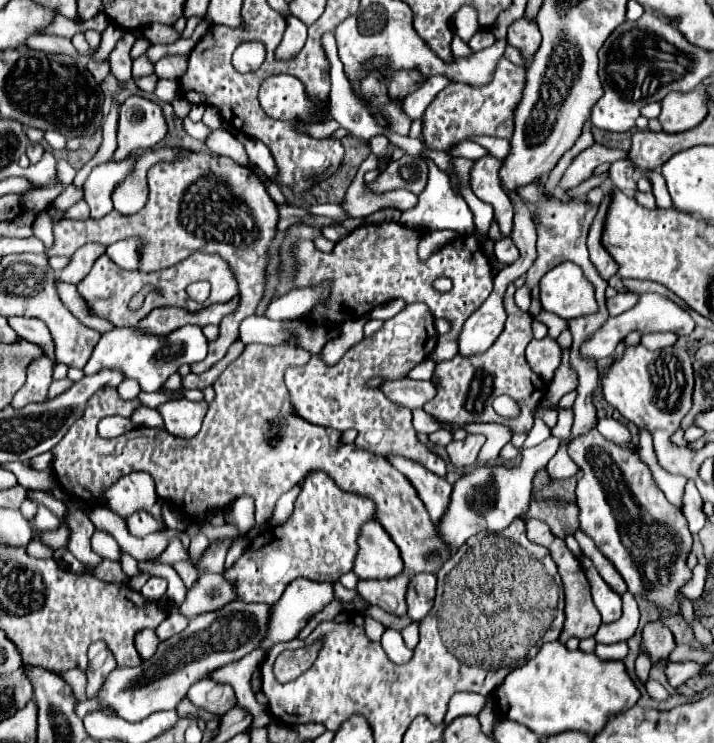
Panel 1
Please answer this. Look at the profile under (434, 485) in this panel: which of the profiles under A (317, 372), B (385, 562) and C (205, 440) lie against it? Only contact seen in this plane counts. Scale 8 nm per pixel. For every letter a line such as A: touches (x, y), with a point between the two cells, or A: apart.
A: touches (418, 463)
B: apart
C: touches (413, 488)

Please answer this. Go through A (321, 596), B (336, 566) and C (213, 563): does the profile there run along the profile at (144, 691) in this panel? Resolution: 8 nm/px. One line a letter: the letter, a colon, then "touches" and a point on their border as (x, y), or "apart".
A: touches (265, 627)
B: touches (254, 602)
C: apart

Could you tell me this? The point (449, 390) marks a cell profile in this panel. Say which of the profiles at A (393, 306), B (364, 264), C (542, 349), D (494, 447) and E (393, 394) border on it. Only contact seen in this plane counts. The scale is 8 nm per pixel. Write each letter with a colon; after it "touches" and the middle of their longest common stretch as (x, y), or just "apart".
A: apart
B: touches (447, 358)
C: touches (530, 365)
D: touches (490, 422)
E: touches (433, 395)

